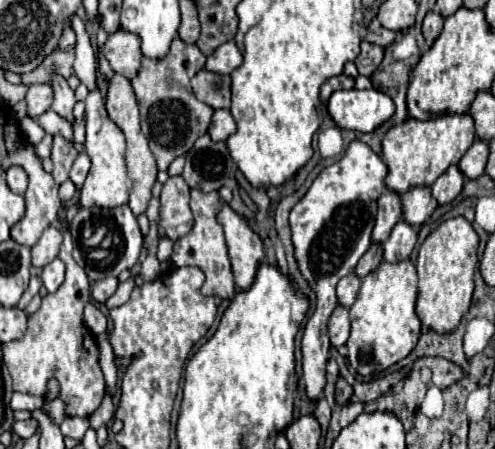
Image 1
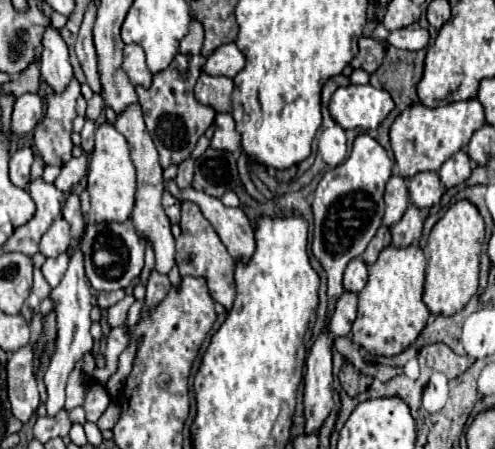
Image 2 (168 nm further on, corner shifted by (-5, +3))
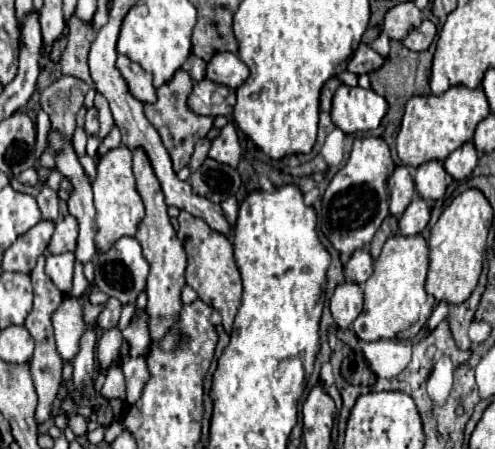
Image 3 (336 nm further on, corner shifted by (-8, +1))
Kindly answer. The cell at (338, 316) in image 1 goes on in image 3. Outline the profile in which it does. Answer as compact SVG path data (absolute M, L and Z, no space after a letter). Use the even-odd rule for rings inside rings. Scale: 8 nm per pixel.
M348 282L336 288L334 296L330 298L330 310L340 330L348 330L352 326L356 316L362 312L362 304L364 304L364 294L358 284Z

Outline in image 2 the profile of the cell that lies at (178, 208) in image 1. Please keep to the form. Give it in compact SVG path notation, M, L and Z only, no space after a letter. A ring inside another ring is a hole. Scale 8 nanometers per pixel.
M187 158L187 160L183 160L183 162L179 164L179 174L177 174L177 178L175 178L175 182L177 182L179 188L191 186L191 180L193 180L193 166L195 166L195 160L193 160L193 158Z

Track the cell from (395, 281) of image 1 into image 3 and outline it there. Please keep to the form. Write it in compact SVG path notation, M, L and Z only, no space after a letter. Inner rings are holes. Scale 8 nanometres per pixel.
M396 234L388 238L378 260L374 262L374 274L368 278L364 286L364 310L352 324L356 336L364 342L374 342L382 338L414 338L430 318L436 304L436 300L424 290L426 272L428 244L420 234Z

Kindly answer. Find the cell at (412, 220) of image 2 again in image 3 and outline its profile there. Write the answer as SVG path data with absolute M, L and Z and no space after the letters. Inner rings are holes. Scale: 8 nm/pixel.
M414 196L410 206L406 208L406 212L398 220L400 234L402 236L416 236L426 228L428 220L430 220L430 206L420 196Z

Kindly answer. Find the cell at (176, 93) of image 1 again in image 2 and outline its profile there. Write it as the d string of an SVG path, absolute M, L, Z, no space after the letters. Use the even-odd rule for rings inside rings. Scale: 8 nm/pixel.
M177 54L161 74L153 76L153 84L149 90L137 86L137 96L143 110L145 126L159 150L159 160L163 168L169 168L171 164L181 164L185 158L189 158L199 136L205 134L205 130L211 126L215 118L215 110L199 104L193 96L193 86L201 74L203 64L205 58L201 54L191 56L191 60L185 54Z

